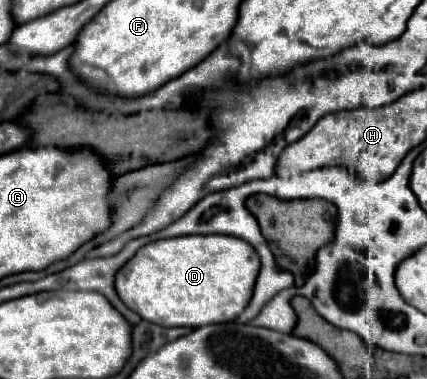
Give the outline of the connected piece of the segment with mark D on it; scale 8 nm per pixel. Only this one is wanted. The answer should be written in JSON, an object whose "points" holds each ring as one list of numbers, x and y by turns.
{"points":[[177,236,171,240,157,240,137,250,115,276,115,290,123,304,137,312,143,320,159,326,185,326,199,328,205,324,231,322,247,306,255,274,259,272,259,256,253,246,235,236]]}

